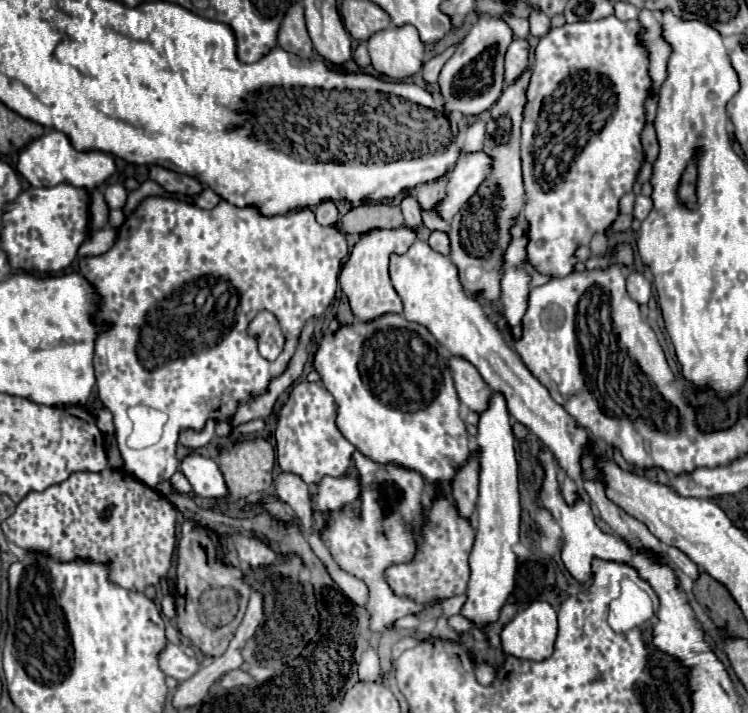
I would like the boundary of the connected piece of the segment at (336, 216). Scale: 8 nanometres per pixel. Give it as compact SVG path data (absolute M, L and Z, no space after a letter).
M334 202L320 203L314 213L317 222L322 226L332 226L340 220L340 214Z

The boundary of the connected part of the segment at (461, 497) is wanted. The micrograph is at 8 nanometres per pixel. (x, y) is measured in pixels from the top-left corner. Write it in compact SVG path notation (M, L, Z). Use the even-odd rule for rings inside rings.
M470 458L468 466L456 474L456 482L452 484L452 502L456 504L456 510L462 518L472 520L474 518L474 508L476 508L476 460Z

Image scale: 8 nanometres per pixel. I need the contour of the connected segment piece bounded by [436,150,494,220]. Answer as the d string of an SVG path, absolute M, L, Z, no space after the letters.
M486 152L462 154L450 174L446 186L446 200L440 202L438 216L450 220L478 190L478 186L492 174L494 160Z

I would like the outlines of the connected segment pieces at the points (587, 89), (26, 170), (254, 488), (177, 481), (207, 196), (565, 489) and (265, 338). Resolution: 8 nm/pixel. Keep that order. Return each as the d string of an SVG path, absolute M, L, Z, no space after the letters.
M606 16L596 22L576 22L576 24L564 24L560 28L552 28L544 38L540 38L540 44L536 46L536 62L532 66L532 78L528 86L528 102L524 106L524 122L522 122L522 174L524 174L524 188L526 188L526 206L524 214L528 214L528 222L532 222L532 230L528 236L532 242L528 242L528 258L532 258L532 266L536 266L538 272L550 274L550 276L566 276L574 270L574 264L578 262L574 258L574 250L578 244L588 244L590 238L596 232L604 232L616 218L618 218L618 200L622 194L630 192L636 176L644 162L644 148L642 148L642 130L644 130L644 104L652 96L652 80L648 74L648 48L638 40L642 32L642 24L638 20L622 22L616 16Z
M50 130L40 136L36 142L30 142L18 156L18 172L30 182L34 188L58 186L58 184L72 184L78 188L94 190L96 186L104 184L114 172L116 164L114 158L104 152L78 152L66 134L58 130Z
M256 438L252 442L240 442L240 444L234 444L230 450L220 452L218 464L220 464L220 470L224 474L228 492L230 492L230 496L228 496L230 502L244 500L250 494L262 494L274 484L272 468L276 464L276 452L274 452L272 444L262 440L262 438Z
M179 471L175 472L175 474L170 478L170 482L172 486L180 493L187 495L190 498L195 497L195 492L192 489L190 483L186 479L186 477Z
M204 186L204 190L198 196L194 196L192 200L194 200L194 204L198 208L214 208L220 202L220 196L213 190L210 190L208 186Z
M566 478L566 480L562 482L562 494L564 494L566 502L568 502L568 504L572 504L572 502L580 496L580 490L578 490L576 482L572 482L570 478Z
M260 312L248 326L248 332L258 338L258 350L266 360L276 360L282 346L284 336L280 332L280 326L276 318L268 312Z

